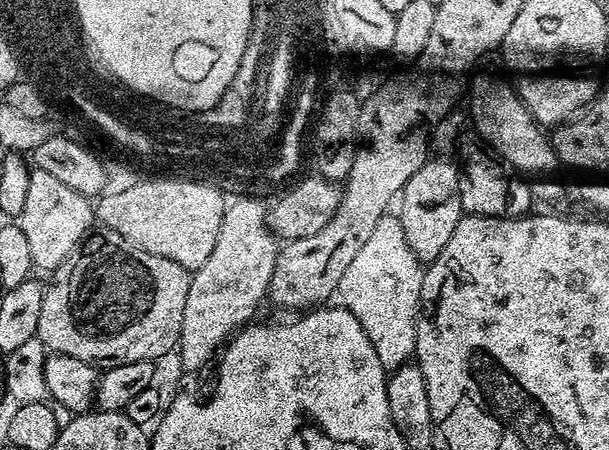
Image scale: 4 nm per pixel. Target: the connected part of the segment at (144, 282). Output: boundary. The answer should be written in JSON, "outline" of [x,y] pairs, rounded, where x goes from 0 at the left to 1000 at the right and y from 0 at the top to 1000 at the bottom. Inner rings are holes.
{"outline":[[[163,513],[140,524],[76,622],[59,756],[72,762],[80,784],[100,782],[115,796],[135,796],[135,804],[156,809],[164,822],[207,804],[250,800],[250,782],[276,782],[281,773],[284,780],[296,760],[299,689],[305,689],[305,653],[312,653],[310,598],[222,551],[200,520]]]}

